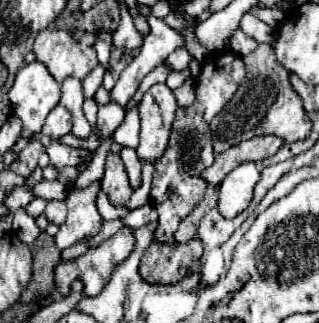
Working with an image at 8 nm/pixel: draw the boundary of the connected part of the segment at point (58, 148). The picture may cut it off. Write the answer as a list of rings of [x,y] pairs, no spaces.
[[[41,137],[41,143],[45,143],[47,153],[49,153],[49,159],[51,159],[51,163],[43,169],[43,177],[45,177],[47,181],[57,179],[57,177],[59,177],[59,171],[61,171],[63,167],[81,163],[83,153],[87,153],[85,149],[81,149],[81,151],[71,151],[67,145],[61,145],[57,139],[51,139],[51,137]]]

